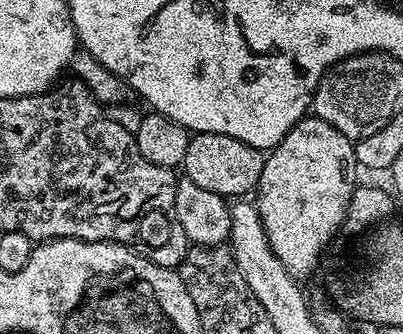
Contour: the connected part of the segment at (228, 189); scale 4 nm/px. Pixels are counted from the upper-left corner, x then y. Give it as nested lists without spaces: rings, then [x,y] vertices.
[[[196,132],[188,142],[188,151],[184,153],[181,171],[185,179],[196,182],[203,190],[212,190],[212,194],[220,194],[227,198],[246,198],[255,191],[260,182],[260,174],[264,174],[264,162],[267,153],[260,148],[253,148],[236,138],[228,138],[228,134],[212,134]]]

